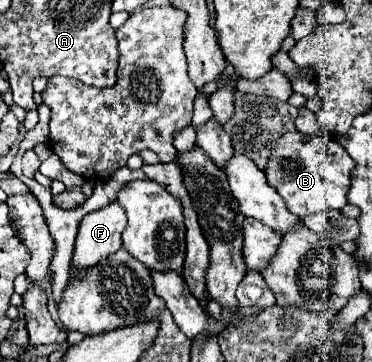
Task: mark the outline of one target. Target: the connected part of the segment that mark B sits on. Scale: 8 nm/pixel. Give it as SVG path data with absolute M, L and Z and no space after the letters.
M296 131L296 133L284 135L284 139L280 143L276 143L276 151L272 153L272 159L268 161L268 167L266 167L266 177L268 177L268 183L286 201L288 211L292 211L294 215L304 219L306 215L320 213L326 209L342 209L348 203L346 195L350 189L350 181L352 181L352 167L354 167L352 159L348 159L344 147L340 147L340 143L336 143L336 139L312 137L312 135L304 135L304 133Z

